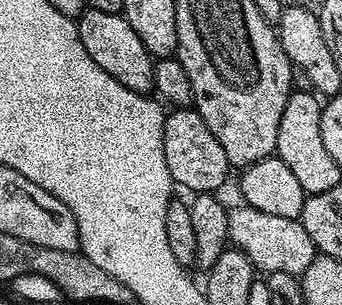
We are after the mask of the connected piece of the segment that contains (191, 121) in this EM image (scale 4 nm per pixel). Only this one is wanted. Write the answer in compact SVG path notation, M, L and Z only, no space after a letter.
M173 109L166 114L165 128L163 129L163 153L167 157L167 169L171 173L174 184L178 188L186 187L192 193L217 193L224 185L225 178L231 174L231 168L227 161L227 153L223 153L223 145L215 141L215 133L207 129L207 121L199 117L195 109Z

